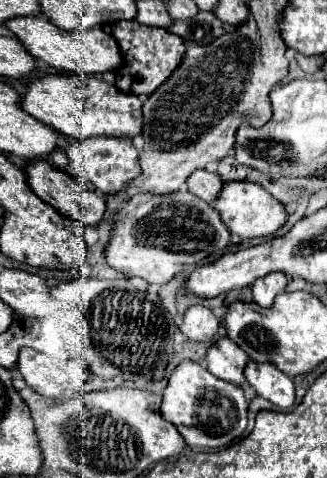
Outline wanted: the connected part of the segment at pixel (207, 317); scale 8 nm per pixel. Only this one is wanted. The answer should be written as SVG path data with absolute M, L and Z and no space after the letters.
M197 304L197 306L191 306L191 308L185 312L181 332L183 332L189 340L209 342L209 340L213 340L213 336L217 334L217 328L219 328L219 318L217 318L209 308Z

